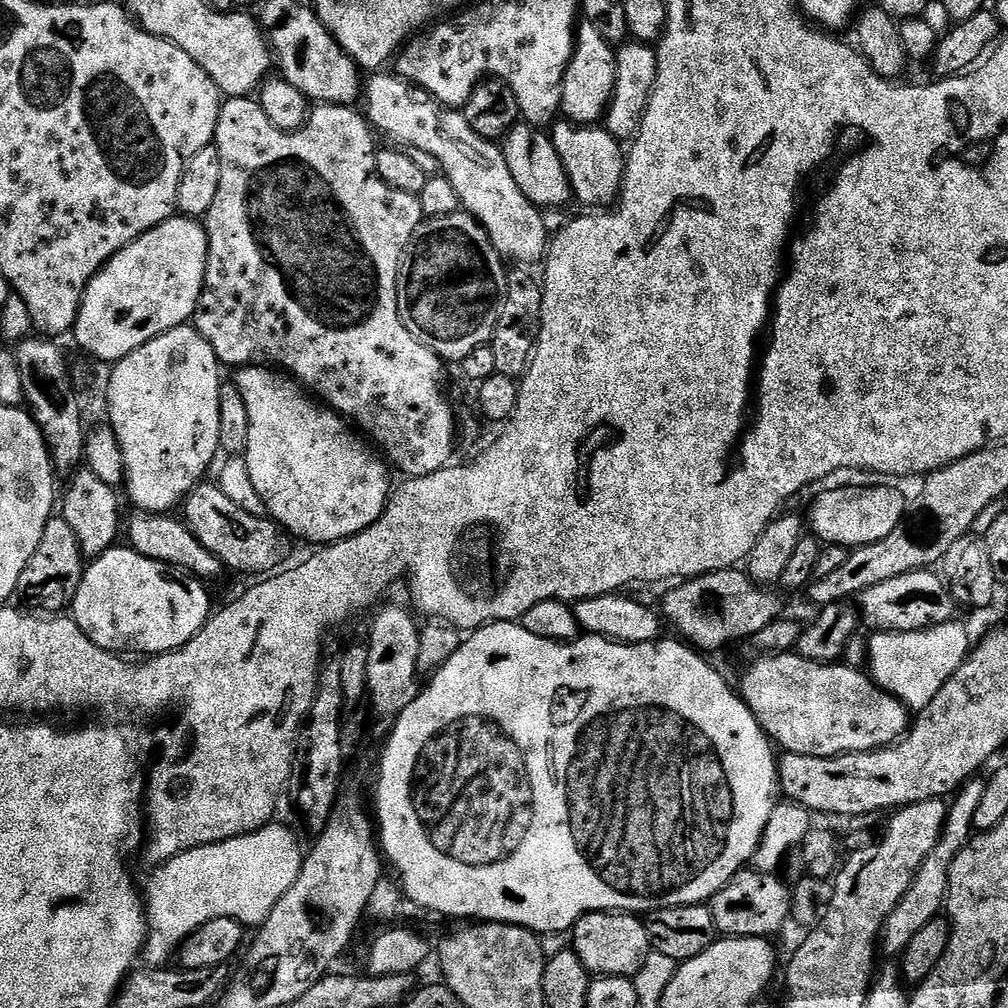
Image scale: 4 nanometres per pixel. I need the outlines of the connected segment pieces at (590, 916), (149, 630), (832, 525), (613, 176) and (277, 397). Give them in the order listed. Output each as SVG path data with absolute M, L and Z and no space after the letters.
M588 912L570 930L571 951L582 962L589 977L626 976L633 978L642 969L650 951L648 931L639 915L626 912Z
M114 546L110 550L106 550L101 556L95 557L85 567L84 577L78 586L78 590L74 594L70 605L71 619L75 620L77 626L88 635L90 642L94 642L102 650L114 652L117 654L129 654L128 652L141 652L139 655L144 658L160 656L163 652L177 652L178 649L186 647L189 642L202 631L205 624L208 622L209 616L213 615L214 607L212 608L212 600L208 597L205 581L189 578L185 573L175 569L170 564L163 564L157 560L146 558L142 554L138 554L131 546Z
M844 486L832 488L820 493L814 500L808 514L808 528L814 533L813 537L823 545L841 546L847 550L859 548L862 545L872 545L886 538L891 531L896 530L898 525L907 515L908 498L902 491L892 486Z
M567 118L557 119L551 125L550 135L554 150L558 152L558 158L562 160L562 166L566 168L566 174L570 178L573 197L577 201L580 199L584 204L600 204L596 206L611 205L619 197L620 183L624 181L626 152L622 147L621 141L610 135L607 127L595 124L574 124Z
M244 366L237 372L240 373L234 376L234 382L242 394L242 402L246 402L246 414L250 414L250 438L248 439L247 448L242 453L242 458L250 470L250 482L254 482L254 490L258 490L267 515L275 520L285 532L295 537L295 539L297 536L300 540L309 540L310 543L316 544L312 546L336 544L339 540L345 540L351 536L358 535L362 530L366 530L371 524L374 524L376 519L384 513L385 508L388 507L388 497L390 495L390 487L388 488L389 465L353 431L345 417L333 412L331 408L313 399L302 387L299 380L272 366Z

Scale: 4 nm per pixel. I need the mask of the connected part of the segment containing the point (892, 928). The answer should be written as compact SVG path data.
M973 778L951 797L948 804L948 817L944 820L944 830L940 834L940 841L930 850L930 854L922 862L922 866L916 871L916 877L912 880L910 890L898 902L896 909L888 916L882 933L882 948L889 952L893 958L903 953L904 947L926 926L926 922L937 919L941 915L946 904L948 895L948 875L950 866L958 853L968 845L968 841L974 835L972 823L974 813L978 810L978 802L982 802L985 781L980 778Z

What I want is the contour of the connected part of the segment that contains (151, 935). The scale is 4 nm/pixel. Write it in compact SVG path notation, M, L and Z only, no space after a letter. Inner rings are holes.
M269 822L256 832L245 832L238 838L191 848L159 865L153 871L156 873L148 884L148 892L146 888L147 947L153 948L156 952L162 951L163 948L179 949L189 934L197 932L206 922L223 916L241 922L263 922L270 914L270 910L278 906L282 894L286 894L286 890L294 886L294 882L300 877L302 867L302 848L300 852L300 844L296 841L295 834L276 823Z

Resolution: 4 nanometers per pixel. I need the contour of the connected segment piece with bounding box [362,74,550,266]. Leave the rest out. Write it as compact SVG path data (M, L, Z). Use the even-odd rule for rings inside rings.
M372 74L367 77L366 83L362 88L362 107L363 115L373 129L379 130L390 136L391 141L410 146L418 146L418 150L426 150L426 154L434 154L440 163L442 175L454 186L454 194L458 194L460 206L469 216L474 217L485 230L488 237L494 241L497 249L509 261L519 262L521 265L528 266L531 260L537 262L545 259L548 245L550 243L550 231L544 225L541 209L535 204L531 204L518 190L518 182L514 182L514 174L506 166L506 158L499 143L482 138L470 130L470 126L455 111L445 110L440 101L433 100L423 88L415 87L399 75L380 76L384 74Z

